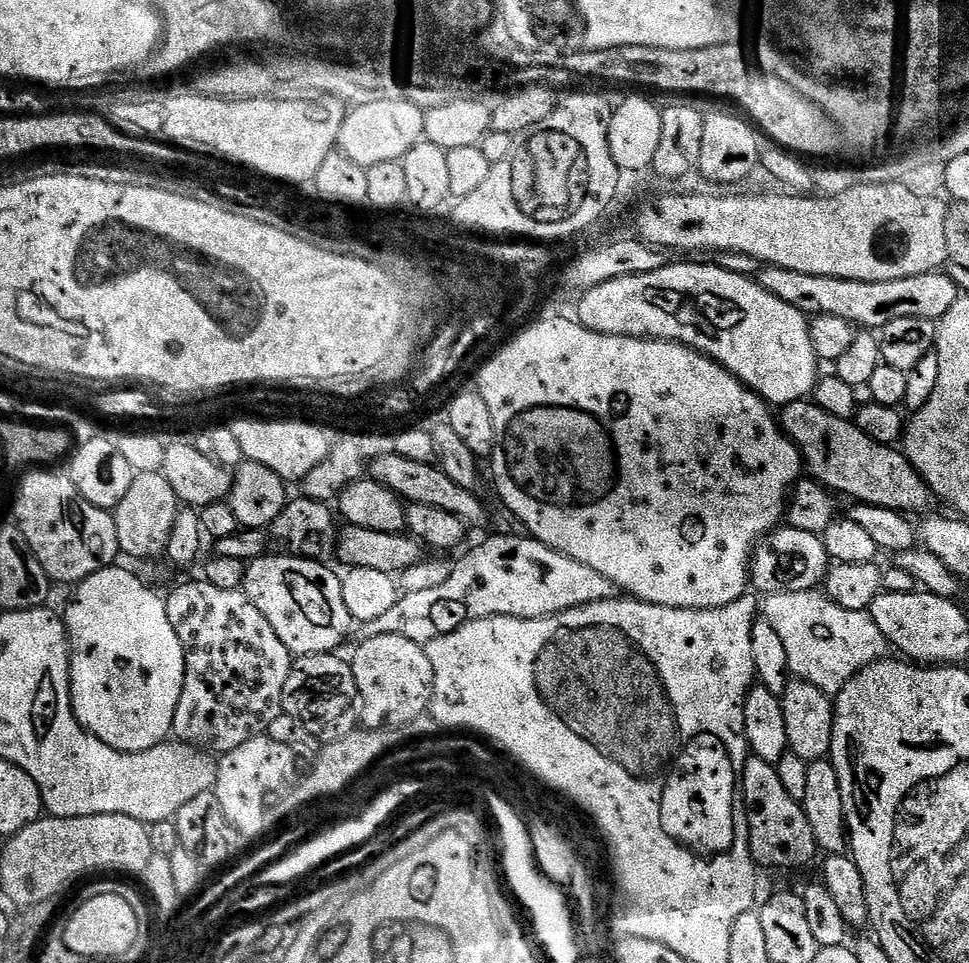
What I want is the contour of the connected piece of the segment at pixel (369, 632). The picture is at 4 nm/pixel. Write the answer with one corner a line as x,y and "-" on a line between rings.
519,534
520,536
492,536
489,540
484,540
481,544
476,544
460,561
452,564
452,573
450,578
446,578
446,582
442,582
442,586
437,586
434,590
417,590
415,594
409,592
397,595
394,606
390,606
390,610
385,610
378,618
373,618
371,622
360,624
358,634
360,640
369,640
370,638
378,638
382,634
398,634
402,638
410,638
410,642
418,642
427,646
435,636
445,636
454,630
458,630
467,620
481,620
482,618
490,618
491,616
509,616
510,618
518,618
519,620
537,620
538,618
546,618
547,616
557,616
559,612
565,612
571,608
578,606
586,606
594,602
602,602
603,600
611,600
617,595
618,590
606,578
602,578
602,574
598,574
598,570
590,570
590,566
582,566
582,562
574,562
574,558
570,558
566,554
562,554
558,550
554,550
550,546
546,546
542,542
532,539
527,534

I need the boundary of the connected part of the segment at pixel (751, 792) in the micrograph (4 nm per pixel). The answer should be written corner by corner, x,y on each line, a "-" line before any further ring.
749,755
742,774
742,798
748,815
748,841
752,858
761,869
804,868
818,856
814,830
810,830
804,805
790,798
786,786
782,786
782,778
778,778
774,764

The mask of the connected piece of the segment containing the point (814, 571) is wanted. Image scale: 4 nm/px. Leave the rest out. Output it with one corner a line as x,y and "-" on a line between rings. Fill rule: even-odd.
777,526
764,537
752,553
750,584
761,597
791,592
815,592
828,577
830,561
823,535

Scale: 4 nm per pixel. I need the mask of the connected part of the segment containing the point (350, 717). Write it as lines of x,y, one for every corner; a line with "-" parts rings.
339,655
302,656
293,663
290,678
286,678
286,686
282,690
282,712
290,719
297,720
314,739
319,742
341,740
351,732
357,731
360,724
360,695
358,682
354,682
352,665
347,659
339,660

